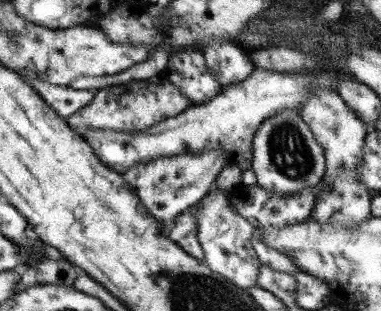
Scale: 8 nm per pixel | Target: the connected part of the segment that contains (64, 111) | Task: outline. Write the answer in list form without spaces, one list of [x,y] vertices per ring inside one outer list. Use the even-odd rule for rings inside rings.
[[[25,77],[29,84],[48,106],[61,117],[66,119],[78,109],[85,107],[94,96],[93,90],[75,90],[67,85],[51,85],[40,77]]]

